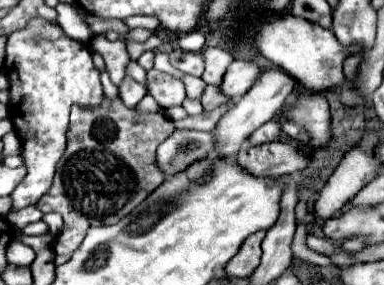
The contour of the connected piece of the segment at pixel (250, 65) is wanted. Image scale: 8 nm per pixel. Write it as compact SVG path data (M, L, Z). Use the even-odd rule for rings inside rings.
M233 60L229 70L225 72L221 90L231 96L231 98L239 98L243 96L259 78L259 66L255 62L249 60Z

